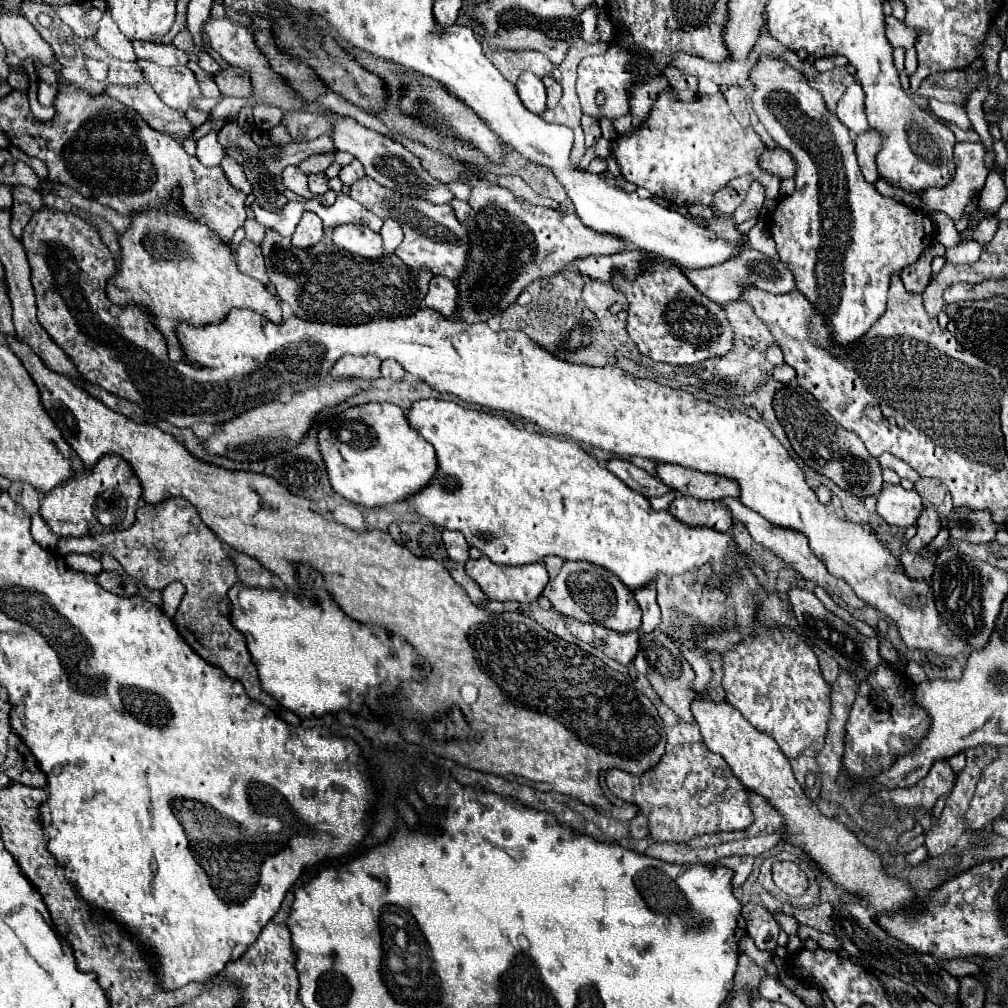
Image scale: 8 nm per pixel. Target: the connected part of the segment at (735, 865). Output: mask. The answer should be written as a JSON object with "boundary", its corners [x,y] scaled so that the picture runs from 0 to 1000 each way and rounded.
{"boundary":[[[723,850],[723,852],[715,852],[711,858],[717,858],[717,860],[727,862],[725,878],[731,882],[731,880],[735,880],[735,878],[739,876],[739,872],[745,868],[747,852],[745,852],[745,850]]]}

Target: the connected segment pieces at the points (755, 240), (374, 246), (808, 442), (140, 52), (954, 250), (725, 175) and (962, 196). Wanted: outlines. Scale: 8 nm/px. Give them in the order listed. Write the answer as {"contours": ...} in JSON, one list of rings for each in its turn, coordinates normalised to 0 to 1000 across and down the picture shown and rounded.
{"contours":[[[[753,219],[741,233],[743,233],[743,245],[759,251],[761,255],[769,255],[771,249],[763,231],[759,231],[759,219]]],[[[334,223],[330,227],[330,241],[340,245],[346,251],[354,251],[364,257],[374,257],[380,253],[380,239],[376,231],[370,231],[366,225],[354,223]]],[[[783,382],[775,388],[771,388],[771,392],[767,396],[767,404],[769,404],[771,416],[775,418],[777,426],[781,428],[781,434],[783,434],[789,449],[799,457],[799,461],[803,461],[805,465],[818,471],[828,481],[832,481],[834,485],[838,485],[846,491],[860,493],[860,491],[870,491],[874,487],[876,475],[874,475],[872,457],[868,453],[864,453],[862,447],[858,445],[856,438],[846,428],[836,426],[813,402],[813,398],[803,388],[799,388],[793,382]]],[[[132,41],[132,49],[136,53],[136,59],[148,59],[164,66],[172,64],[184,64],[188,61],[188,55],[180,49],[176,49],[172,43],[150,43],[150,41]]],[[[959,239],[949,245],[939,245],[936,255],[938,255],[938,259],[943,259],[943,261],[965,261],[971,257],[973,249],[975,249],[975,245],[969,239]]],[[[658,88],[644,116],[622,134],[612,134],[606,144],[606,154],[612,158],[616,174],[632,186],[640,186],[670,203],[703,203],[707,199],[707,188],[715,188],[719,180],[739,172],[745,172],[759,186],[759,197],[773,195],[775,178],[763,176],[751,164],[757,146],[759,142],[747,126],[735,126],[731,122],[715,92],[701,96],[688,90]]],[[[949,142],[947,144],[947,174],[945,174],[945,182],[934,186],[934,188],[920,188],[916,189],[912,195],[914,195],[914,201],[916,201],[916,207],[924,213],[924,211],[938,211],[941,213],[943,217],[945,215],[953,215],[953,207],[957,207],[957,199],[961,199],[961,195],[975,188],[977,184],[977,178],[979,174],[983,172],[983,168],[979,166],[977,162],[977,152],[979,148],[975,146],[975,142]]]]}

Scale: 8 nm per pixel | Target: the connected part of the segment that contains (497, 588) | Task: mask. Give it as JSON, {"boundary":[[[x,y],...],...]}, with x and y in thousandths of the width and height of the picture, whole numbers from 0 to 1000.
{"boundary":[[[475,553],[475,555],[465,555],[461,559],[463,570],[467,574],[471,574],[475,578],[475,582],[479,584],[479,588],[487,594],[487,596],[517,596],[517,598],[529,598],[533,596],[533,592],[537,590],[537,586],[541,584],[545,572],[543,572],[543,564],[539,559],[527,559],[527,561],[517,561],[517,563],[509,563],[509,561],[493,561],[489,557],[485,557],[485,553]]]}

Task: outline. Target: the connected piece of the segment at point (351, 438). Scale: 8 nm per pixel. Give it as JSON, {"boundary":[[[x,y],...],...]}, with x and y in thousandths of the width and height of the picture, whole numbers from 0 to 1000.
{"boundary":[[[364,400],[364,402],[348,404],[332,414],[330,430],[324,430],[324,422],[326,418],[316,428],[318,451],[322,453],[322,461],[330,485],[348,499],[360,503],[382,503],[394,497],[402,497],[408,491],[422,485],[422,481],[426,481],[426,477],[434,469],[434,451],[430,441],[422,438],[416,432],[416,428],[406,422],[402,408],[390,400]]]}

